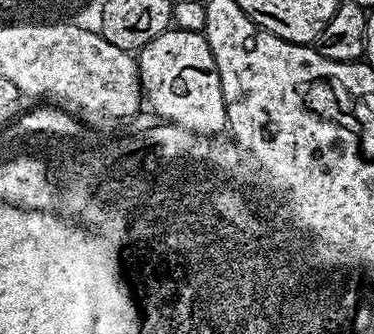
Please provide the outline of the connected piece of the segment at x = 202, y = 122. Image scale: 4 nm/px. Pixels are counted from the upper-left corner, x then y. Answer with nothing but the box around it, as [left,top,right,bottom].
[137,28,227,134]

